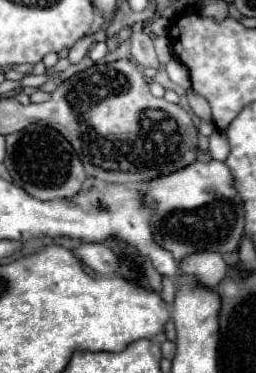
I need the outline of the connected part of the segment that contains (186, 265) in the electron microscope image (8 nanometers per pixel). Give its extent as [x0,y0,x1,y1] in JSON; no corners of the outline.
[179,250,227,288]

